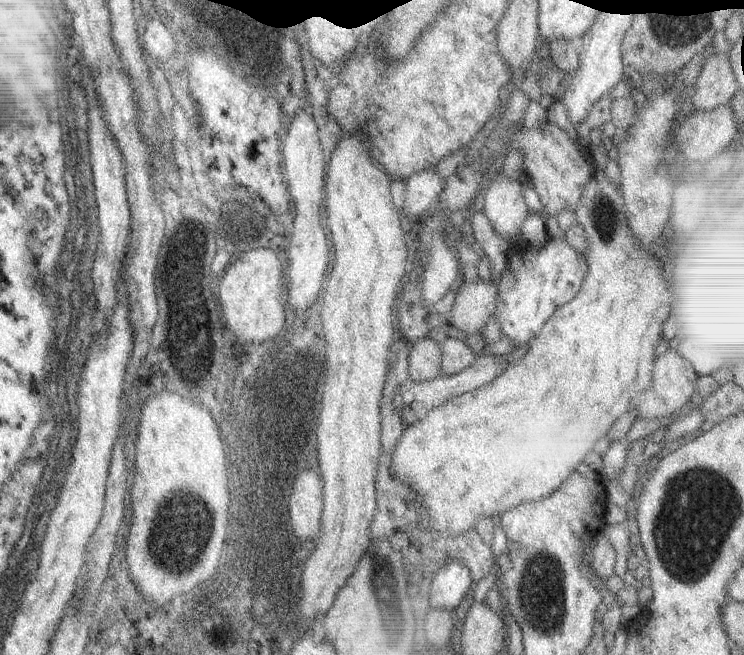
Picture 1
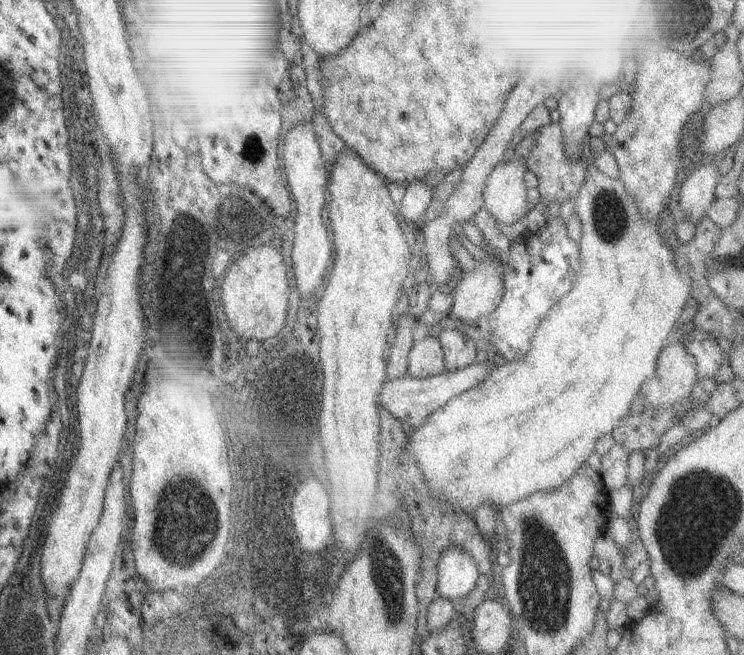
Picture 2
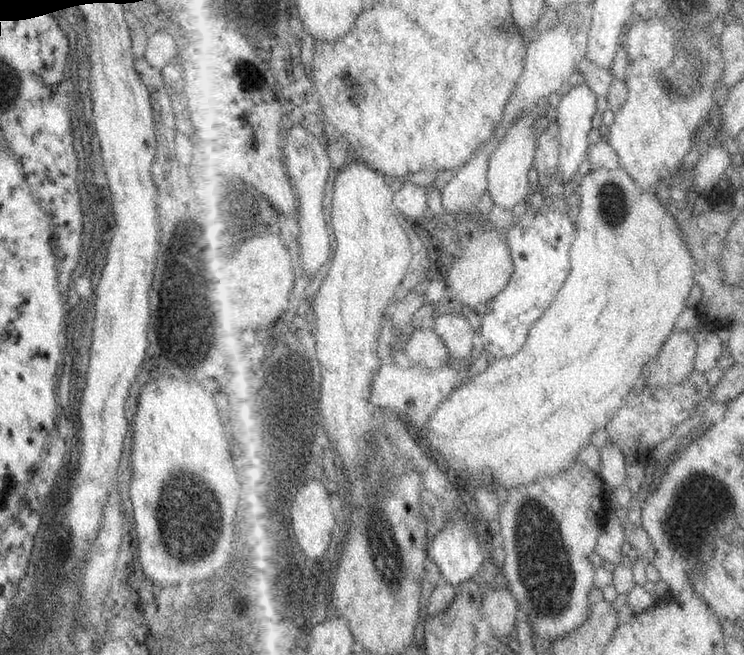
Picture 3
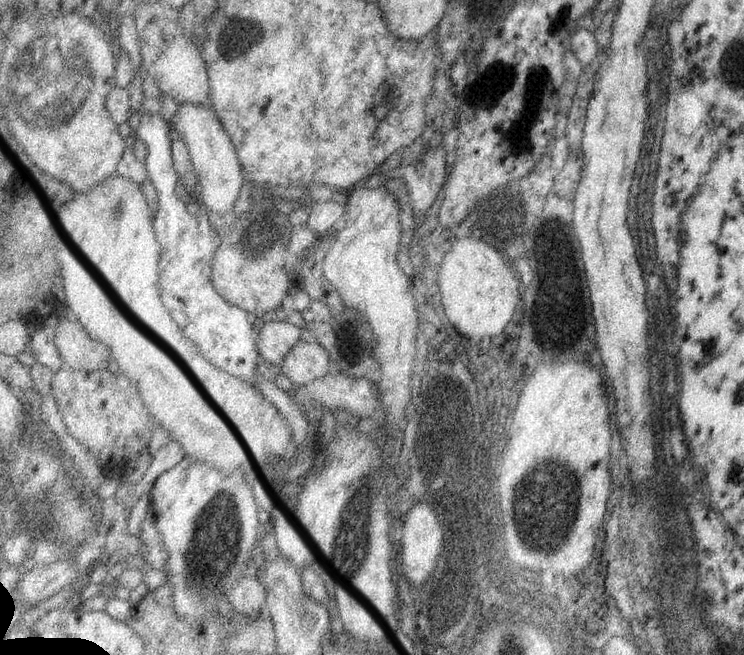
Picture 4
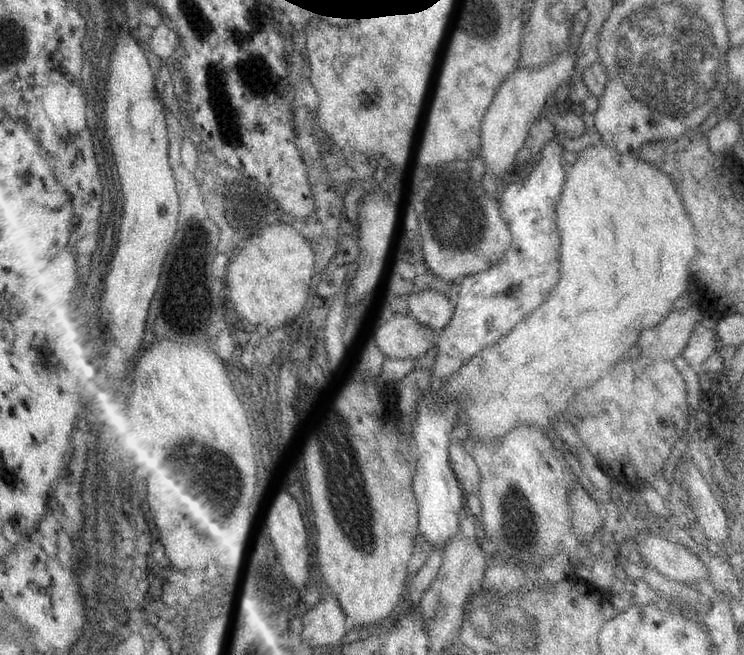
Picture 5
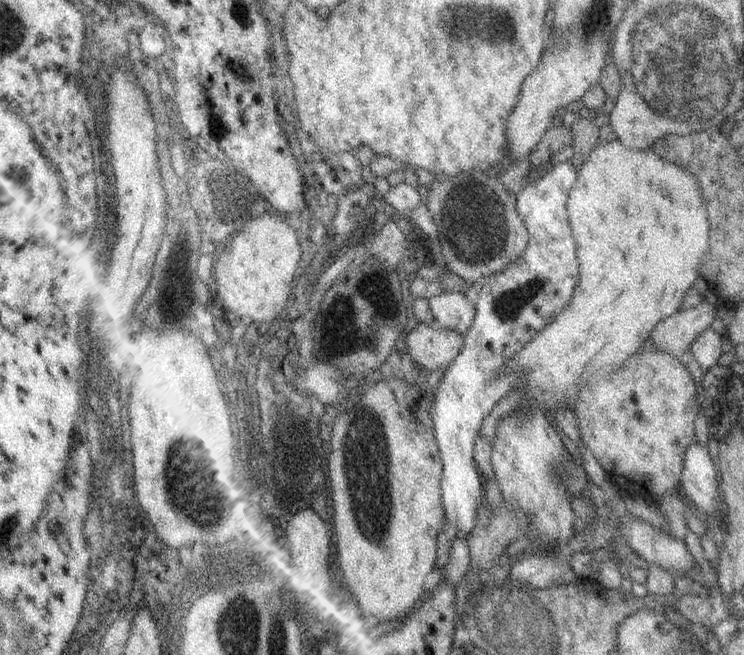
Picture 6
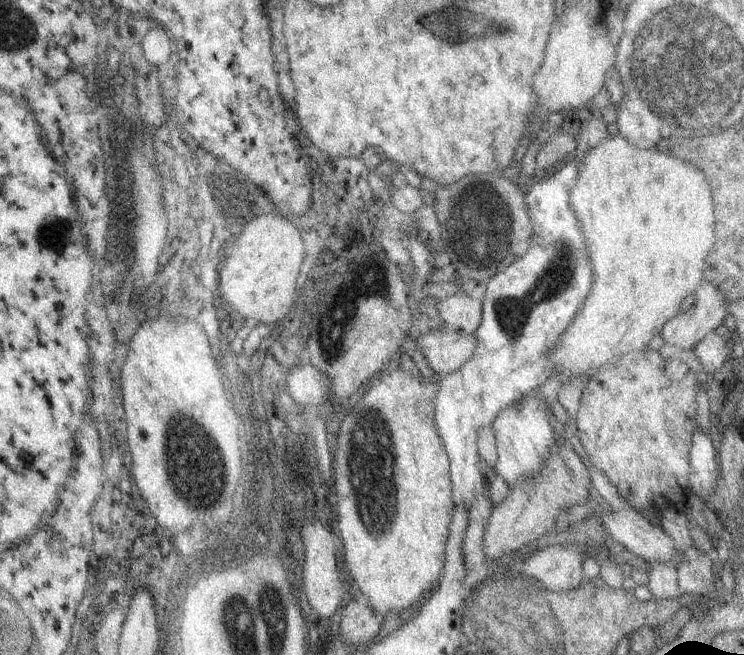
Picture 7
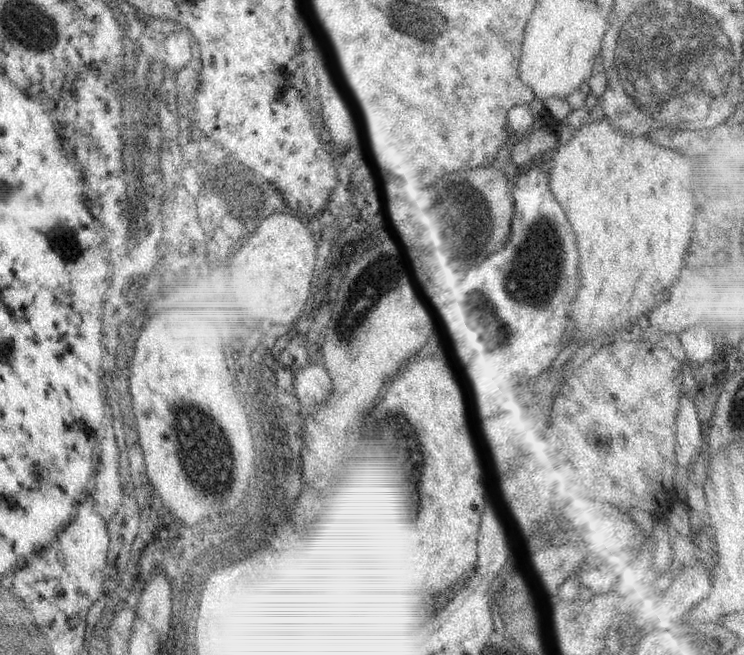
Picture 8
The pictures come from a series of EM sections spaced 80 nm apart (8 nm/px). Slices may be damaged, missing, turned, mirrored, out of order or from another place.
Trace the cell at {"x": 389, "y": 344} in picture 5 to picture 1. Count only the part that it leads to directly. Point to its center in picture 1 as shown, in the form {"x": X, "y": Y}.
{"x": 424, "y": 356}

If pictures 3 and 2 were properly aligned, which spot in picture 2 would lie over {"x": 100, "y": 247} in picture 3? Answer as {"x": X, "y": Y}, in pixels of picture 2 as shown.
{"x": 99, "y": 240}

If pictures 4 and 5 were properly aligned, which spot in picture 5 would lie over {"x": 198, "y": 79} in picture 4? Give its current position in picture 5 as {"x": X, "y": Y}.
{"x": 517, "y": 60}

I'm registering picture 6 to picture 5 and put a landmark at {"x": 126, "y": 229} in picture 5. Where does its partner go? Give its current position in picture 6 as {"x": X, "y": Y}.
{"x": 116, "y": 228}

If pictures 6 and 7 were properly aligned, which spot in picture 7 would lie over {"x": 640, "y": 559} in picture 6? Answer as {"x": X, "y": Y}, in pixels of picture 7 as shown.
{"x": 644, "y": 564}

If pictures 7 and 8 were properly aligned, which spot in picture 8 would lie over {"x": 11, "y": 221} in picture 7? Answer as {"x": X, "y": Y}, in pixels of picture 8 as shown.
{"x": 18, "y": 228}

